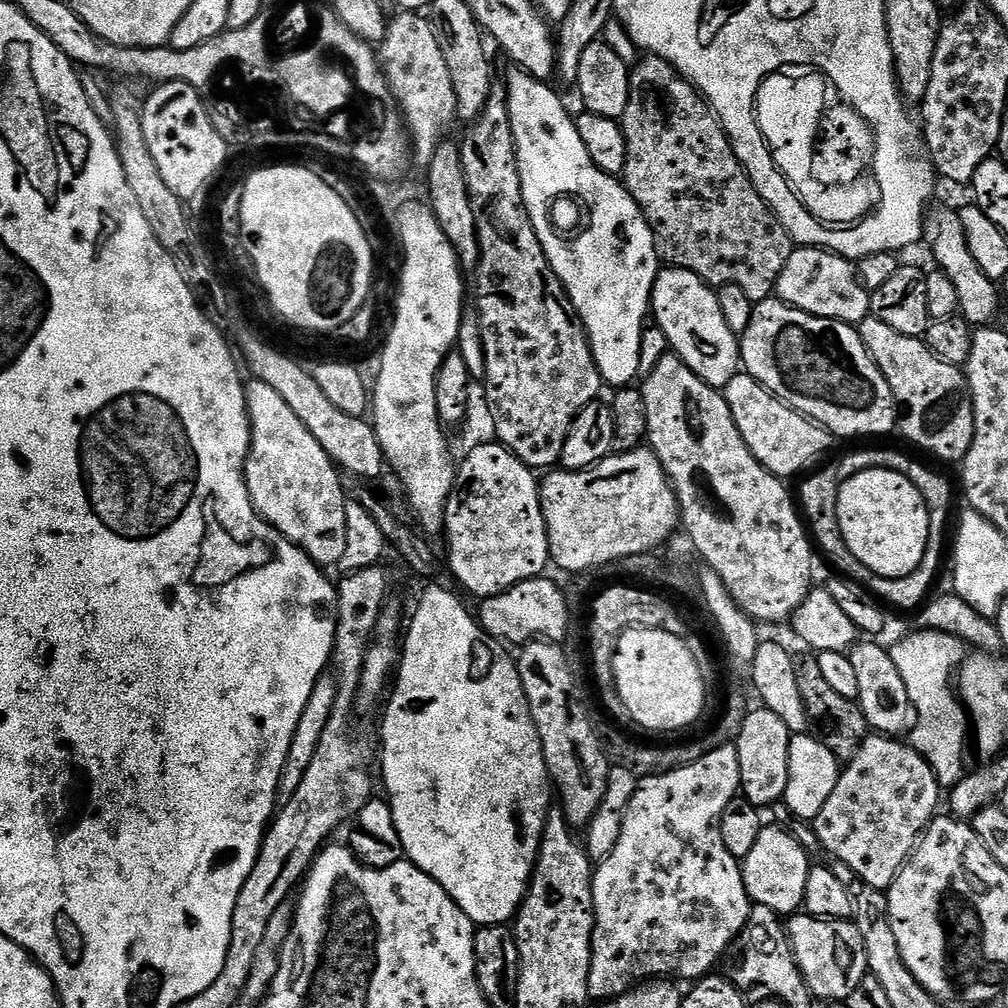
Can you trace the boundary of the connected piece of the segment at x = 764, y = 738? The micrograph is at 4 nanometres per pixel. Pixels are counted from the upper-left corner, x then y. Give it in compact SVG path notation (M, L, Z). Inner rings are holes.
M763 706L753 707L746 722L742 722L742 730L734 741L738 750L740 792L743 799L749 800L755 808L767 810L771 804L779 805L783 801L786 782L790 782L790 742L793 735L774 710Z

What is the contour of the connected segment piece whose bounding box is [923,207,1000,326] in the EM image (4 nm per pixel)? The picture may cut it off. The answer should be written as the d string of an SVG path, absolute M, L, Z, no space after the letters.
M933 207L927 213L924 222L923 239L932 247L932 256L936 259L935 267L950 278L950 286L954 286L954 294L958 294L959 315L969 326L988 326L993 323L996 311L1000 308L1000 296L996 293L997 285L989 280L982 270L978 270L978 262L974 262L974 254L970 254L970 246L966 242L964 227L959 215L948 208Z

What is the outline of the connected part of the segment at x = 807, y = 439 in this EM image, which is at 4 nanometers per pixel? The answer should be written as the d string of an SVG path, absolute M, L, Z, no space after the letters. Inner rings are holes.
M738 374L734 378L730 378L730 382L722 391L724 401L730 406L730 414L750 450L750 454L754 454L754 458L758 458L760 465L766 471L774 473L775 476L789 478L788 476L794 475L795 472L810 467L834 443L834 437L828 429L823 428L821 424L817 424L815 420L803 416L801 412L795 412L790 405L783 404L774 393L765 390L752 376Z

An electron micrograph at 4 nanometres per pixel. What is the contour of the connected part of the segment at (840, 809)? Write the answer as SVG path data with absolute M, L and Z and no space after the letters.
M869 734L865 736L864 741L860 744L859 750L854 754L852 760L847 761L843 765L838 782L834 786L834 794L830 794L830 798L826 798L826 806L822 806L819 813L814 819L814 826L816 826L816 840L833 856L833 861L844 864L848 867L849 873L854 877L857 876L861 880L861 885L867 886L872 890L887 890L888 887L894 882L894 878L904 868L904 863L908 861L917 843L924 831L928 829L928 825L932 823L934 817L937 815L938 809L942 804L942 789L938 778L934 774L934 770L928 763L916 753L915 748L911 743L905 742L903 739L893 738L890 736L882 736L879 734Z

